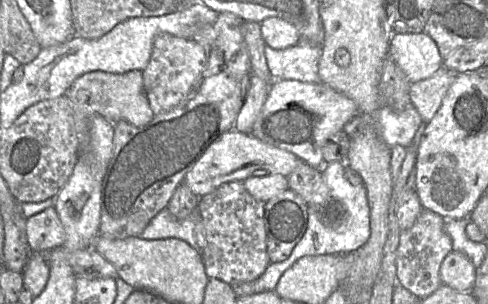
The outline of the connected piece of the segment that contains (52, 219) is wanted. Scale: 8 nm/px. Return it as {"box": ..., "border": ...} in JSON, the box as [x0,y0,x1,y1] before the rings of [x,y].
{"box":[26,207,65,254],"border":[[[55,207],[28,218],[26,230],[32,254],[45,254],[65,241],[65,230]]]}

